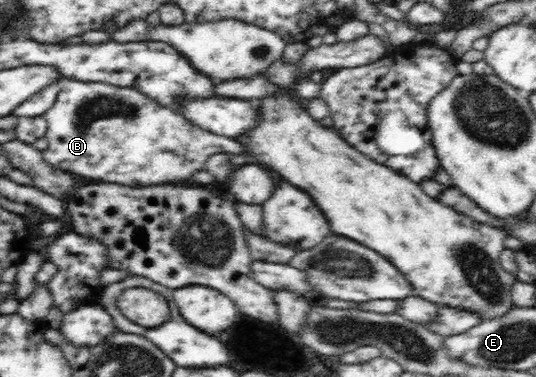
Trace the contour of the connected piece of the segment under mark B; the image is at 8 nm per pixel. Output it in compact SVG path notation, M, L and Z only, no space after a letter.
M62 77L54 105L42 116L47 120L46 147L42 147L42 159L56 169L71 172L82 181L88 178L132 187L155 186L158 183L193 180L192 175L205 169L206 160L217 153L234 154L237 160L243 161L241 143L202 129L183 114L178 114L173 107L157 103L133 87Z

